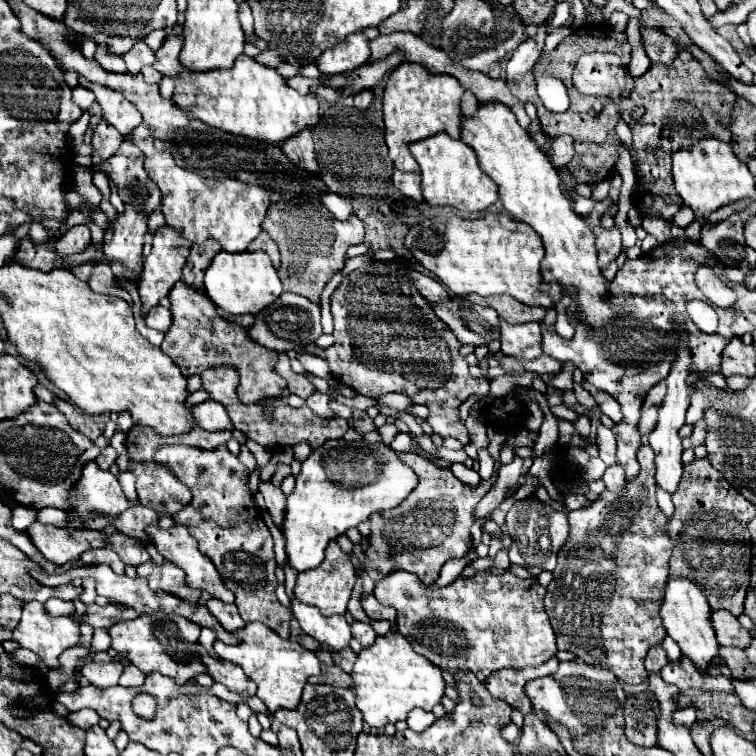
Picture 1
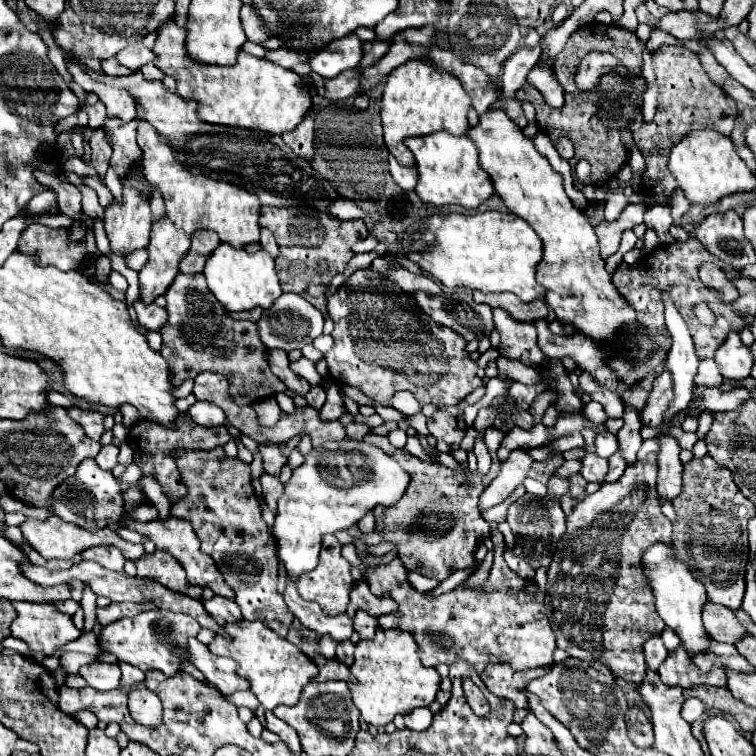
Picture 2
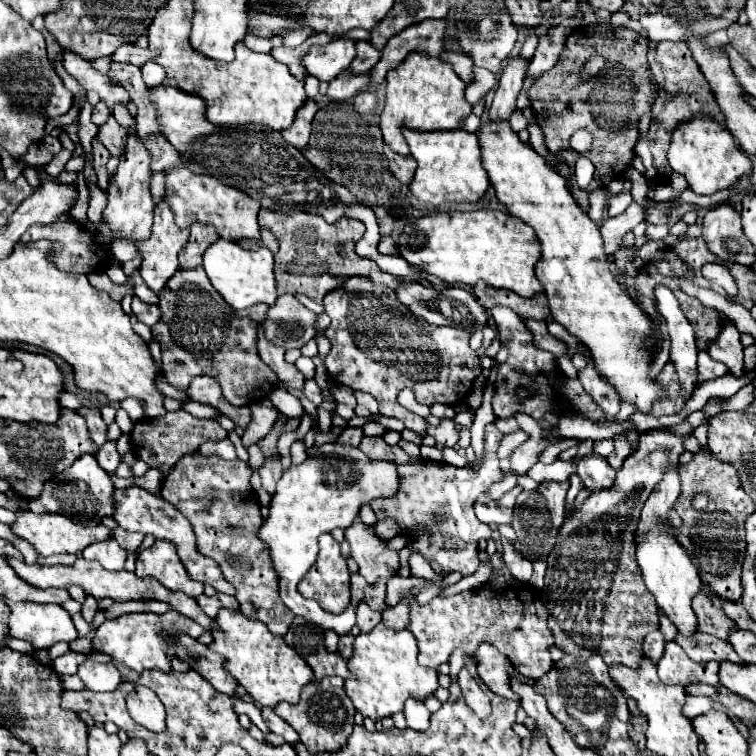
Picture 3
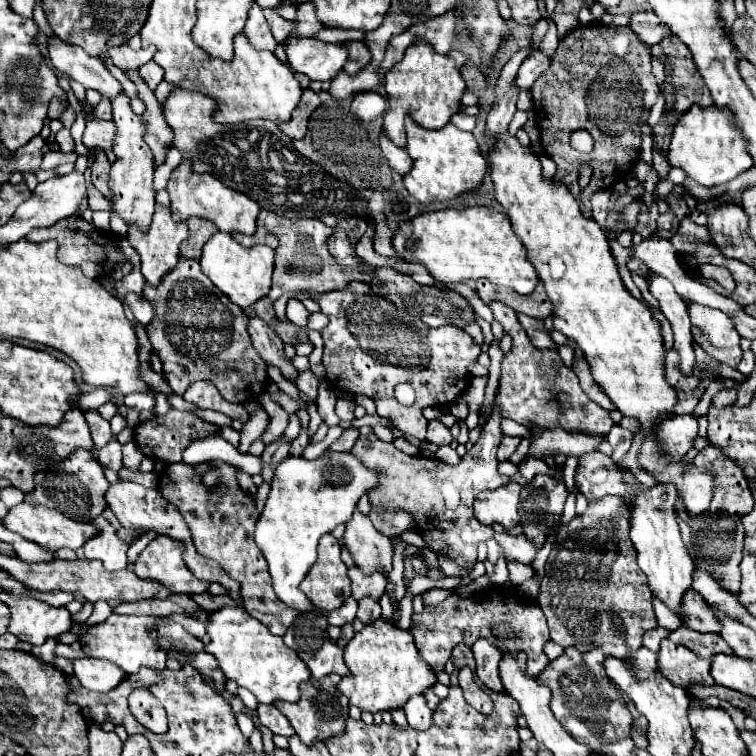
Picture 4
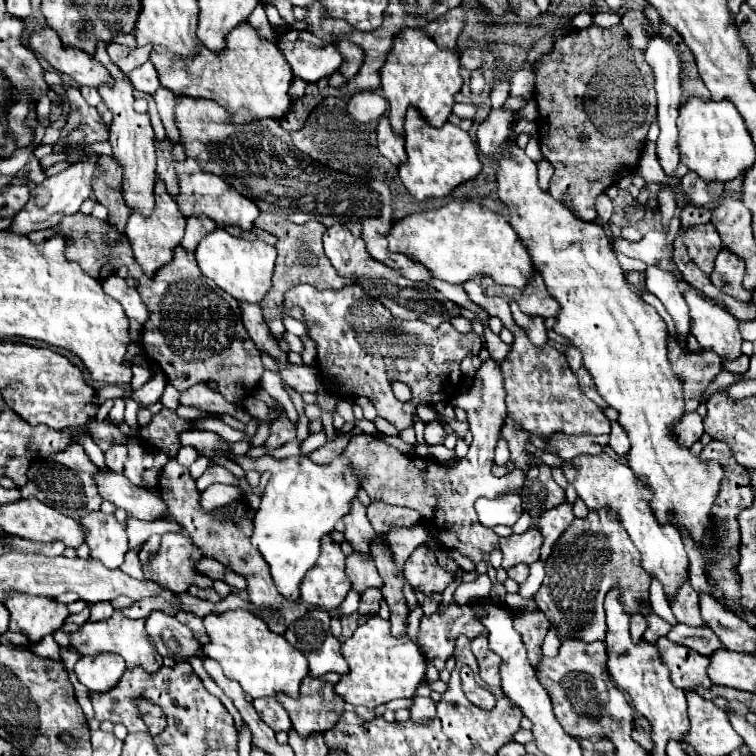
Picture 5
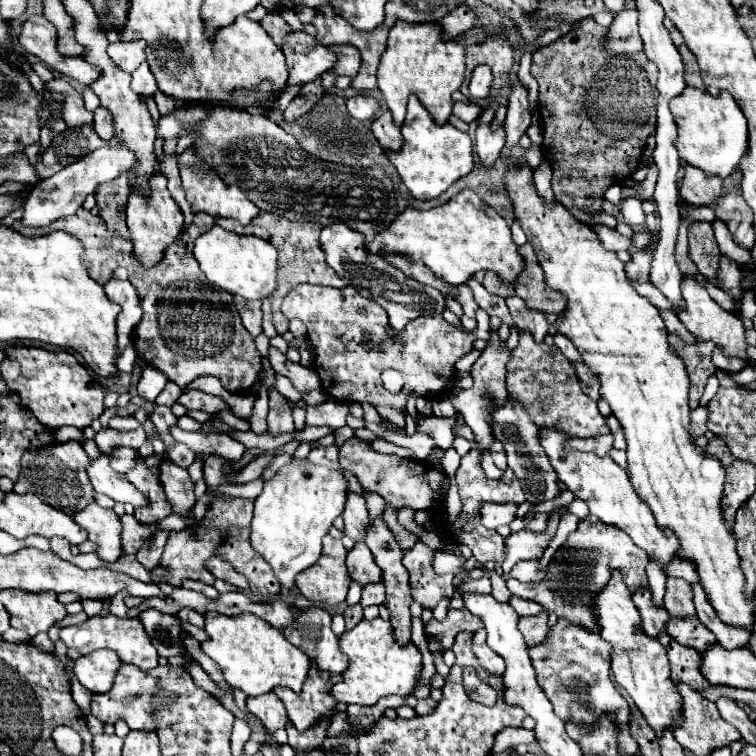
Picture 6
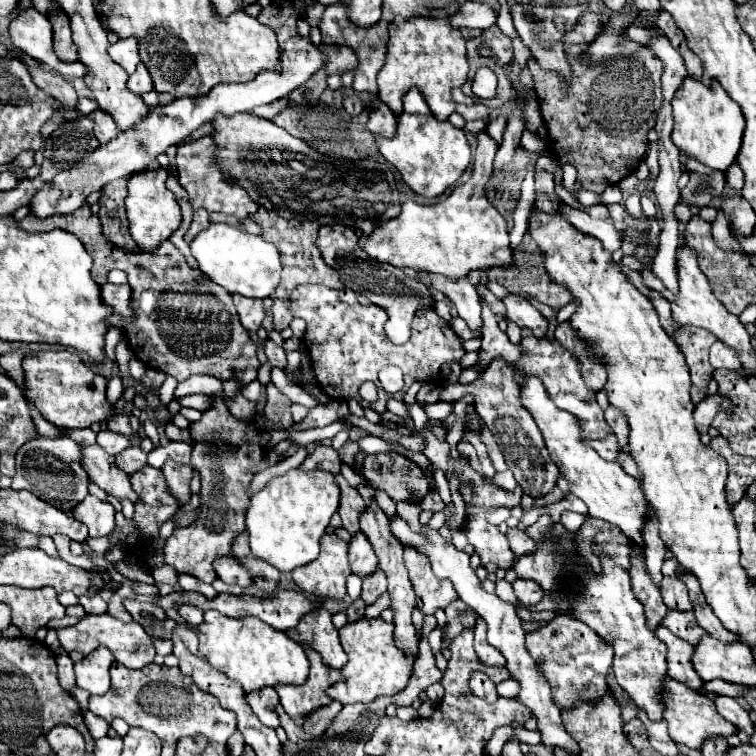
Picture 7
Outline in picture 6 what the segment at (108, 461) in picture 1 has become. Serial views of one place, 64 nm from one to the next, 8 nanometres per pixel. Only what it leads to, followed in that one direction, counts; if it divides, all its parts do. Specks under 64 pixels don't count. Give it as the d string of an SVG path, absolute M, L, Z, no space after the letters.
M114 448L110 458L112 458L112 462L110 462L112 468L116 472L122 472L122 474L126 474L128 470L136 468L142 462L140 454L134 448Z

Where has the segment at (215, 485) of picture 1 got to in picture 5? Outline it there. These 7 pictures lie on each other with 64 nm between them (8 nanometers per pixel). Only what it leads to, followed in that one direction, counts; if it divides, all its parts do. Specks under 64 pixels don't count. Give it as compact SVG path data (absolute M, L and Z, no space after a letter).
M168 460L168 464L162 468L160 478L158 478L158 488L162 494L162 500L168 506L168 512L172 512L172 518L176 522L182 524L182 528L186 530L186 534L192 538L192 542L204 552L204 556L214 558L218 562L222 562L224 566L228 566L230 570L234 570L236 574L244 576L248 582L248 600L252 604L256 604L258 608L274 608L278 610L278 614L268 622L268 626L278 632L284 634L286 628L298 620L300 616L306 614L306 608L298 608L298 604L292 604L290 600L284 600L284 596L280 596L276 592L276 586L272 584L272 576L268 572L268 564L264 564L264 558L260 556L260 552L256 552L256 548L252 548L250 544L250 534L252 534L252 520L244 518L244 516L236 516L234 520L216 520L212 514L204 514L198 506L200 500L200 492L196 488L196 482L190 478L188 468L180 466L176 460Z

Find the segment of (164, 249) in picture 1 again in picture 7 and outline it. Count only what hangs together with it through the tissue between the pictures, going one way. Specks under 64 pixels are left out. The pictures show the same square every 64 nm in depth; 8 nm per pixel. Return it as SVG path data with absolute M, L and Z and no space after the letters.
M166 168L146 170L128 178L126 212L130 222L130 234L142 252L154 252L182 222L180 206L174 194L162 194L162 188L166 188L166 180L168 180Z

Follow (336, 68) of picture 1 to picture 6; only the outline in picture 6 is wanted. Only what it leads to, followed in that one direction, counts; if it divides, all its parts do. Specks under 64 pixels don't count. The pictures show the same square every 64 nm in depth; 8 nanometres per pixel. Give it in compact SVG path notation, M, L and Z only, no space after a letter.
M290 32L284 38L282 52L288 64L288 84L284 84L282 90L316 80L324 72L332 70L336 62L336 54L318 44L314 36L306 32Z

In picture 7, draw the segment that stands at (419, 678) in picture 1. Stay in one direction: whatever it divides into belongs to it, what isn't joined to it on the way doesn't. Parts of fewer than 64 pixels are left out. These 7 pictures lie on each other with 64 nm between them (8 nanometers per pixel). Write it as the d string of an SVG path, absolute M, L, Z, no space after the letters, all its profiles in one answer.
M380 616L362 618L358 622L350 622L340 628L340 644L348 654L348 662L342 668L344 680L340 680L338 684L332 684L332 688L328 688L326 692L332 700L338 700L342 704L372 702L380 694L394 696L396 692L404 690L404 686L412 676L414 658L404 656L404 652L400 652L394 646L392 632L394 632L394 626L386 624Z

